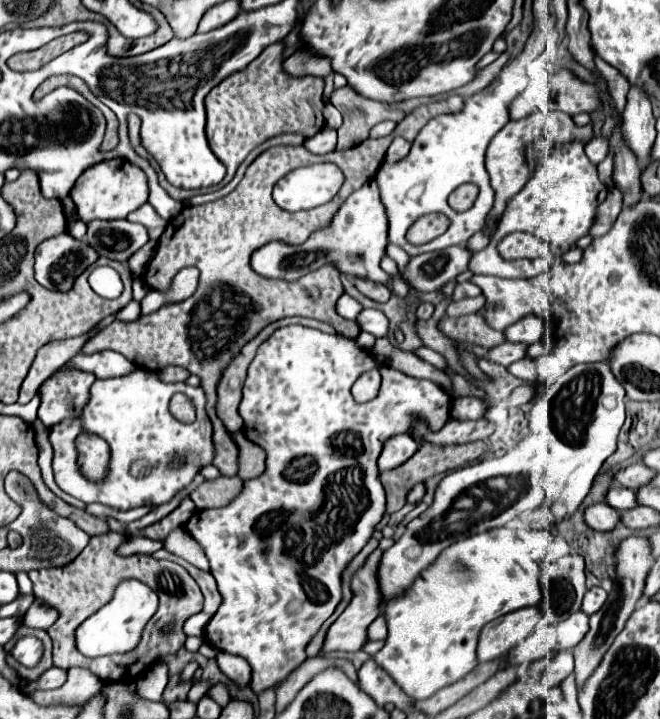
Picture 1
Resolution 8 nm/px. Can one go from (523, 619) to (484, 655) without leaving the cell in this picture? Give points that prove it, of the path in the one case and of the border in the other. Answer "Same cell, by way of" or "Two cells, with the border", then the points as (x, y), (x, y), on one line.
Same cell, by way of (517, 630)

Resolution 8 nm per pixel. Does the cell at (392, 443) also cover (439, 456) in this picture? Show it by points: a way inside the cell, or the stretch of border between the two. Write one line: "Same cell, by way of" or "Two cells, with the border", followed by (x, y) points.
Two cells, with the border (380, 472), (387, 472), (391, 469), (399, 468), (399, 465), (403, 465), (405, 461), (408, 461), (417, 452), (419, 443)

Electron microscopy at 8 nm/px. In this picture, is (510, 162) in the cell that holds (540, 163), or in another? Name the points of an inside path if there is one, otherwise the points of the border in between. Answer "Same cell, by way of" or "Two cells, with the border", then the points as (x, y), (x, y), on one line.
Two cells, with the border (508, 202), (511, 197), (514, 197), (523, 189), (525, 183), (531, 178), (531, 168), (528, 166), (524, 156), (526, 148), (541, 137), (561, 143)

